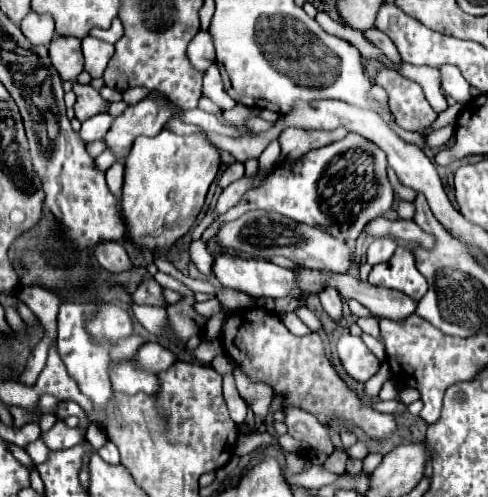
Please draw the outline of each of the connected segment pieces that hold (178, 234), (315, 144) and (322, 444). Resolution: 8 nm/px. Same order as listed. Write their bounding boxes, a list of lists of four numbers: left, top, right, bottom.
[[120,130,220,250],[280,128,348,160],[282,408,332,454]]

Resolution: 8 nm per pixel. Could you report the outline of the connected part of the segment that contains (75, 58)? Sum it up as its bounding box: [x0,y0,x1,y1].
[50,36,84,80]

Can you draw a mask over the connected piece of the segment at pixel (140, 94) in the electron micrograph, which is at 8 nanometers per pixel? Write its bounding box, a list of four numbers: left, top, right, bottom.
[124,88,150,106]

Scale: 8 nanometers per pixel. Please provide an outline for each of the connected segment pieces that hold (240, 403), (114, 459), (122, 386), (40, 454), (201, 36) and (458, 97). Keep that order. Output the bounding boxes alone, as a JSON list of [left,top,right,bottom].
[[224,374,248,426],[98,442,120,464],[110,360,158,394],[26,438,50,464],[188,30,216,70],[440,66,472,105]]

